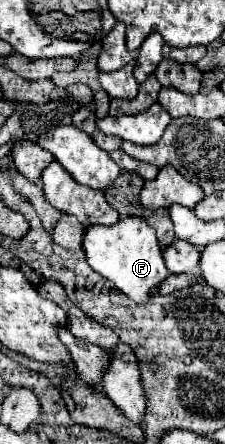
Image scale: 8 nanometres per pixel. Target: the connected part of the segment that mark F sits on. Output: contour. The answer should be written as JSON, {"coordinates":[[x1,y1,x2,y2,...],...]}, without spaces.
{"coordinates":[[138,217,120,219,110,227,94,225,86,229,84,251,90,267,112,281,124,295,128,295,136,303,146,303,148,297,152,297,152,293,158,289,158,285,168,277,168,269,164,265,162,249,154,237,154,229,150,229,146,221,138,221]]}

